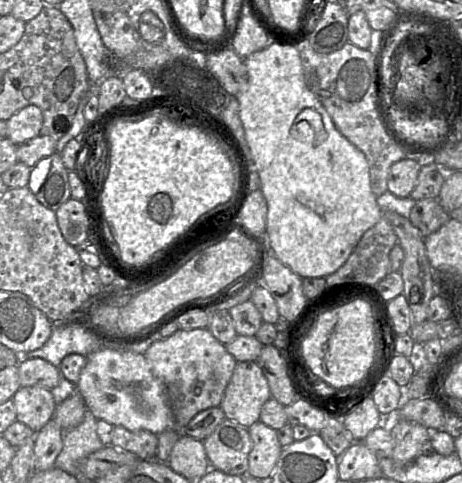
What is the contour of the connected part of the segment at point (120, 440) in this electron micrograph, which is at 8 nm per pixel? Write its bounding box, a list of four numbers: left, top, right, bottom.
[108,426,157,459]

